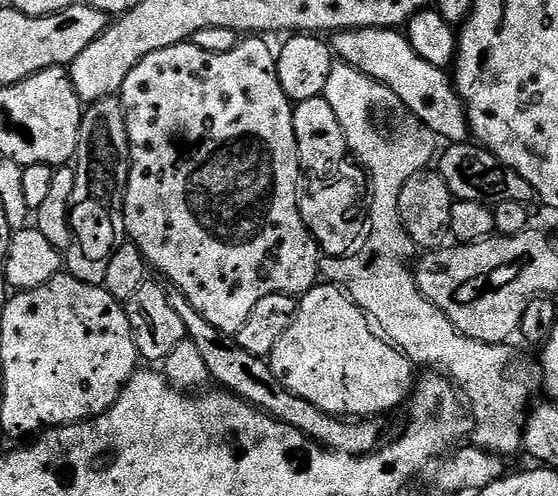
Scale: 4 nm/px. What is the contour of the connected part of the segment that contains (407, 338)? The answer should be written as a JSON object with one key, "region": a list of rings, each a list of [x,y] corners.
{"region":[[[333,63],[323,98],[330,110],[338,114],[340,134],[346,138],[349,153],[357,156],[360,168],[370,177],[370,198],[372,194],[370,223],[362,243],[343,258],[325,259],[323,279],[344,289],[388,343],[395,344],[413,365],[425,364],[428,367],[425,369],[443,374],[464,391],[463,399],[470,409],[474,428],[476,424],[471,440],[475,447],[484,448],[495,456],[511,458],[522,448],[524,403],[532,392],[523,366],[516,364],[516,356],[507,343],[483,344],[458,331],[450,318],[424,297],[410,267],[414,245],[399,214],[398,200],[406,180],[433,163],[438,152],[437,141],[431,132],[420,126],[408,128],[397,136],[387,136],[376,125],[372,112],[393,103],[392,91],[349,64]]]}

